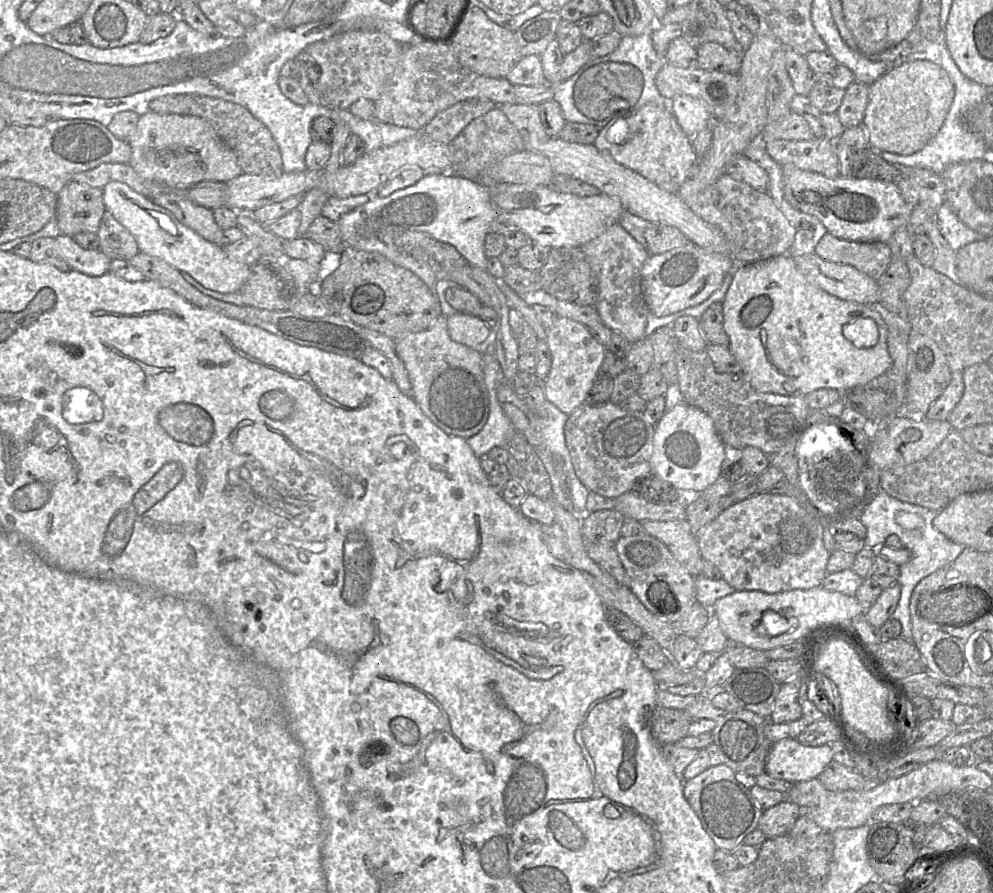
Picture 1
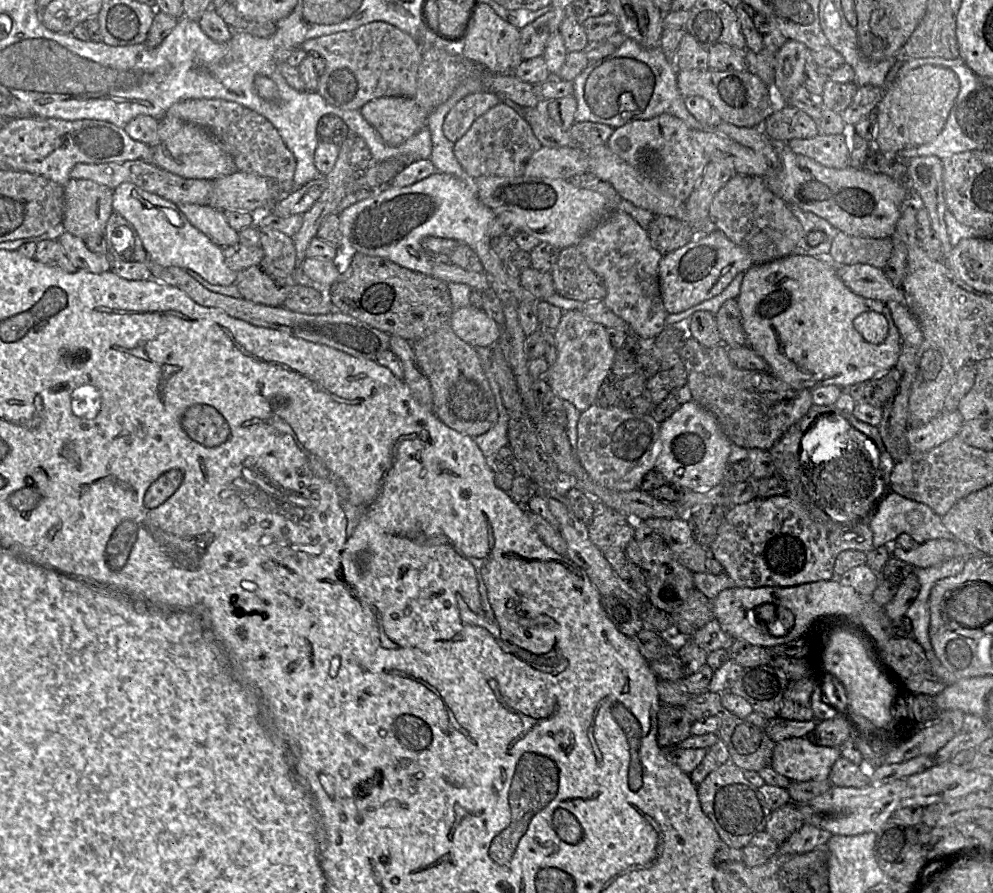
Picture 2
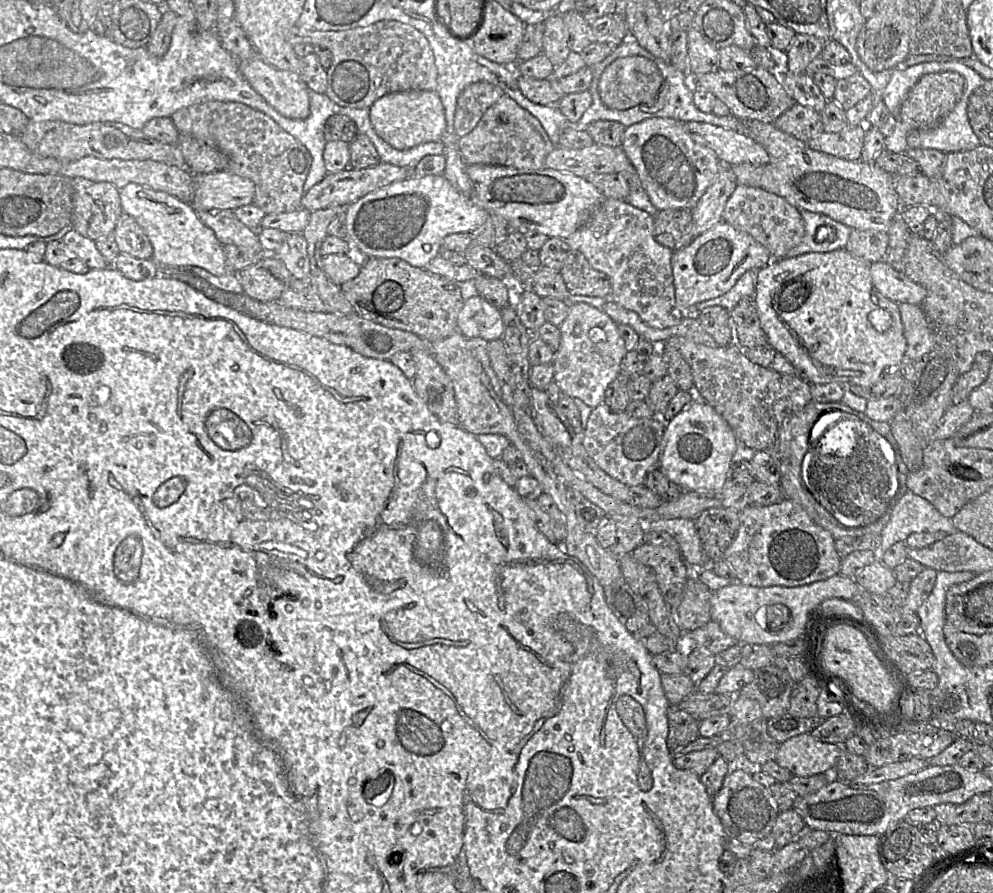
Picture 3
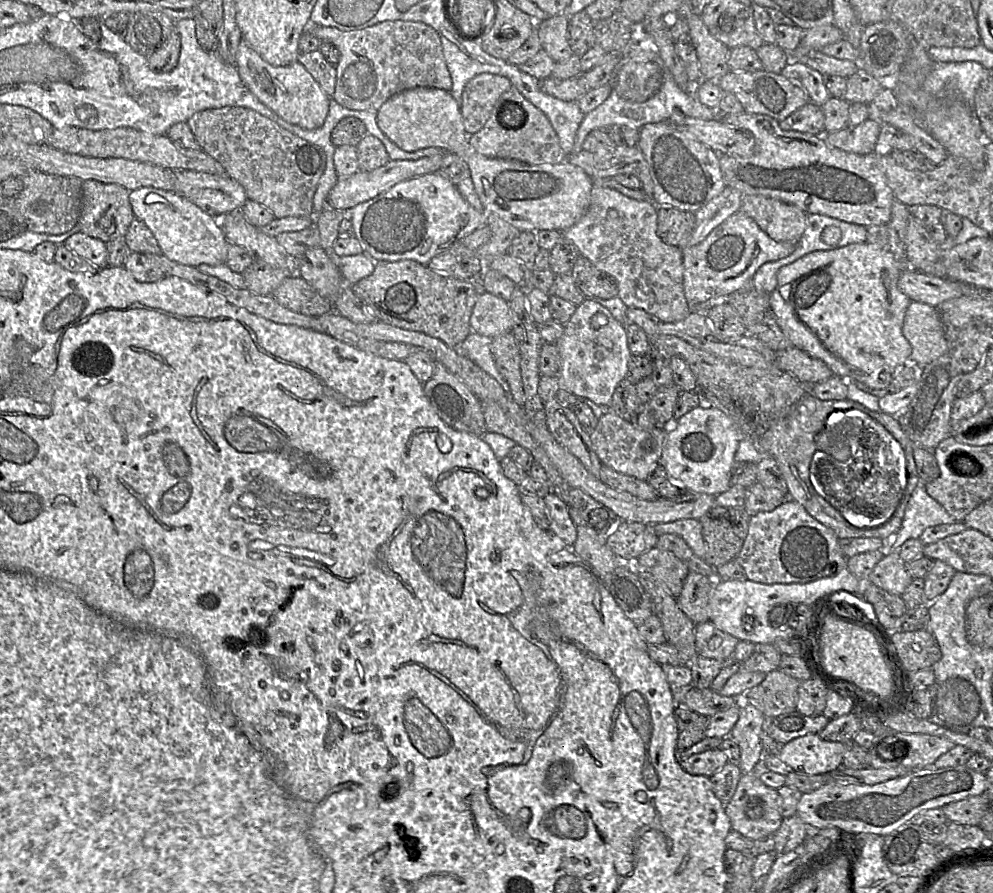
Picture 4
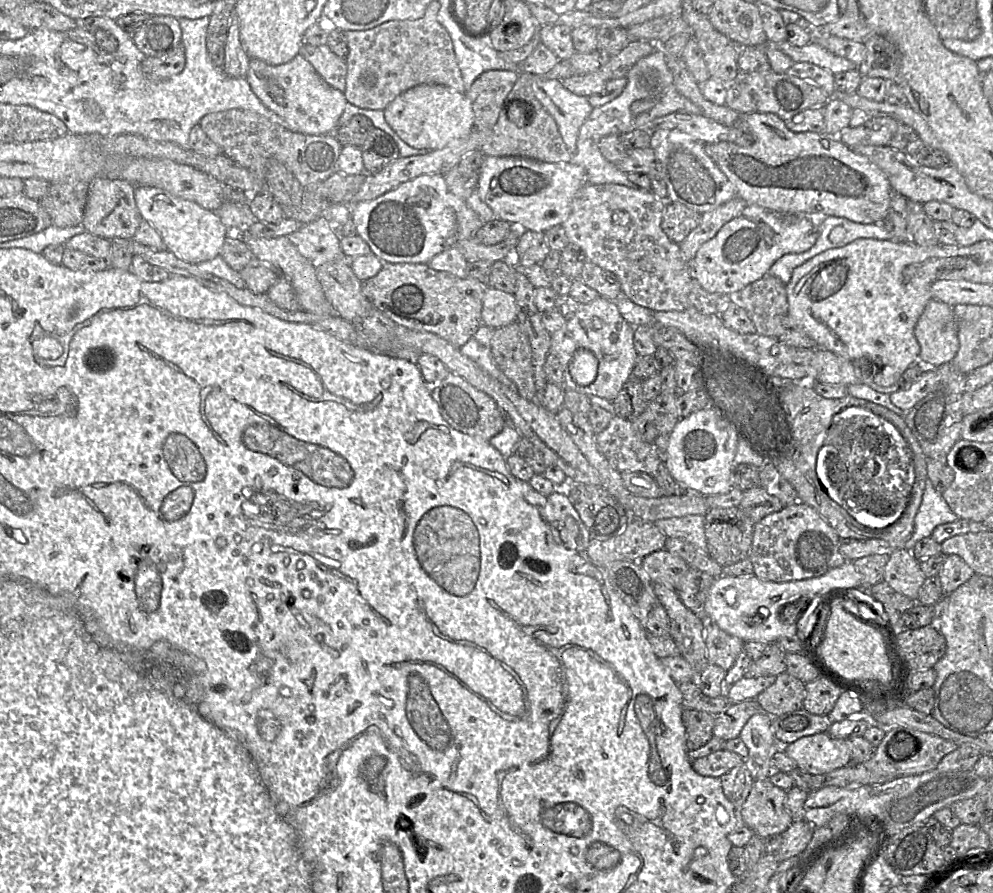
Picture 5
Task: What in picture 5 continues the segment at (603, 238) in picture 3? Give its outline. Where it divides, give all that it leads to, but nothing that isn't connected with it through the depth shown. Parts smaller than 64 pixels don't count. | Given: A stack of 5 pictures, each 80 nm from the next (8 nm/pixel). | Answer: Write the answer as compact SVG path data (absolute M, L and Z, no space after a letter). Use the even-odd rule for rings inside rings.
M587 183L576 194L570 214L562 223L567 238L581 248L587 261L614 273L619 278L622 289L621 297L654 312L687 309L691 280L689 264L682 258L680 244L670 241L661 229L665 207L666 203L650 190L612 183Z

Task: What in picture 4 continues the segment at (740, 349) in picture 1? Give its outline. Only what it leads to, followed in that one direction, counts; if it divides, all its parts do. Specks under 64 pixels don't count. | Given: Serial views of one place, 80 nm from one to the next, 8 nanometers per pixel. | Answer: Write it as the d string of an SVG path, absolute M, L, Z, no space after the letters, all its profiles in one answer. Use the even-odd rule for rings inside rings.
M866 242L854 243L834 250L815 251L779 270L777 288L770 293L770 310L792 346L806 352L813 358L822 360L831 369L834 376L845 381L863 383L873 389L887 389L898 369L910 363L912 352L910 343L903 335L905 314L912 301L898 287L899 278L906 270L909 270L907 262L905 260L897 261L888 247L880 247Z

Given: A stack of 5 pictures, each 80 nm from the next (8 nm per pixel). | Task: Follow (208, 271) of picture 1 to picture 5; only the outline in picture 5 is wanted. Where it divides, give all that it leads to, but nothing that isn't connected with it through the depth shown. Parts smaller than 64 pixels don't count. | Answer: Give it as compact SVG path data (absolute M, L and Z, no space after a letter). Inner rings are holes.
M136 187L134 196L143 220L159 232L166 249L177 258L199 264L221 255L227 238L227 228L216 212L157 187Z

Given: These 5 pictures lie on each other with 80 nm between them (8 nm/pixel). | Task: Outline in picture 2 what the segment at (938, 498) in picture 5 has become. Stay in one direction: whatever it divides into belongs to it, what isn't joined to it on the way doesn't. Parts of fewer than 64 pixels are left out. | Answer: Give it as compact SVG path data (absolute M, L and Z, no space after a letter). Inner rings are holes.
M887 491L876 504L876 512L868 525L873 533L873 546L875 548L892 545L896 538L903 533L910 535L920 544L934 539L955 539L942 524L941 516L936 514L929 506L907 499L893 491Z

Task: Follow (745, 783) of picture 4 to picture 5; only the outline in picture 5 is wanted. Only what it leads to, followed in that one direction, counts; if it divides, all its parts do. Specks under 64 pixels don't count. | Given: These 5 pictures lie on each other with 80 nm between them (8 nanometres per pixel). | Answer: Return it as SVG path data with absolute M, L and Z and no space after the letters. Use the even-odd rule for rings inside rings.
M755 780L751 791L740 808L742 822L754 834L762 838L783 833L792 824L793 819L785 808L786 791L774 786L770 780Z

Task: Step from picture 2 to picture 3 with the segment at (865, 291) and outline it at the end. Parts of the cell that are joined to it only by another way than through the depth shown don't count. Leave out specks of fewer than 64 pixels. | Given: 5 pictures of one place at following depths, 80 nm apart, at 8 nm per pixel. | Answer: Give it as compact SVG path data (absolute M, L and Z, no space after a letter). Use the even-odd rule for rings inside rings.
M886 262L872 263L870 273L874 287L883 296L898 304L921 305L926 297L925 287L910 280Z

